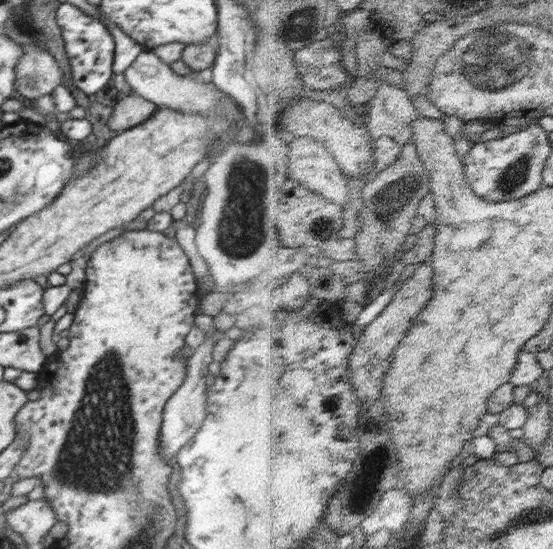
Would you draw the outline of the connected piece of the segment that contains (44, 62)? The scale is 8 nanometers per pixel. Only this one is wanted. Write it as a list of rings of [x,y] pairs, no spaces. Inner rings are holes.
[[[38,43],[22,45],[23,56],[16,64],[16,91],[23,98],[39,98],[51,94],[61,84],[60,62]]]

